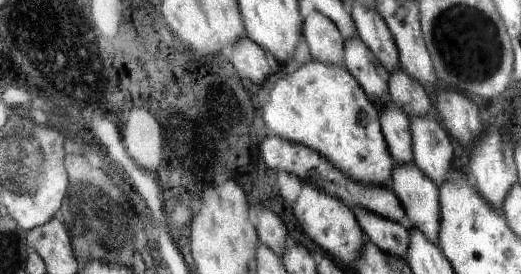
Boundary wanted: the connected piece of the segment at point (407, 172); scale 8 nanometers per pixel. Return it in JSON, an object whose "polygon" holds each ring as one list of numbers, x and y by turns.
{"polygon":[[414,162,399,167,392,172,391,190,396,194,406,214,406,225,419,229,427,240,437,243,440,229,440,202,438,186,419,170]]}

